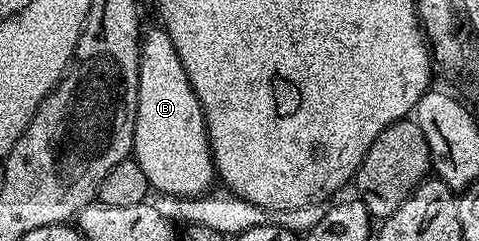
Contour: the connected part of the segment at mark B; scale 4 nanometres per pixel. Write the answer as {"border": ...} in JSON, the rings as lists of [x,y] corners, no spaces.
{"border":[[[155,28],[141,35],[138,52],[138,107],[134,121],[134,148],[132,157],[148,176],[151,187],[162,194],[171,194],[174,200],[193,200],[205,195],[216,182],[214,156],[210,153],[210,137],[206,134],[206,117],[200,100],[176,56],[176,48],[166,31]]]}

